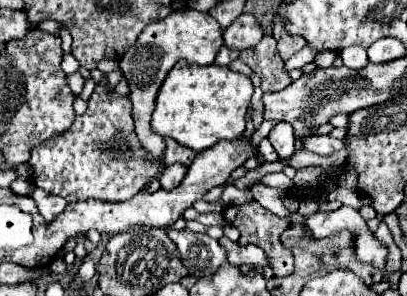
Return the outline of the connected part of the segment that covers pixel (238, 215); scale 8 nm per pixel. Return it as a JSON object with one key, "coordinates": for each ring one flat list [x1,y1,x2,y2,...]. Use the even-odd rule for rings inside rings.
{"coordinates":[[256,201,246,205,230,205,226,207,224,217,240,231,238,241,242,245,258,245,266,253,276,277,290,275,292,255,280,243,280,233,290,225,290,221,272,215]]}

